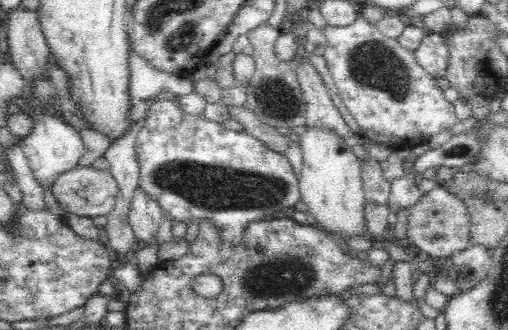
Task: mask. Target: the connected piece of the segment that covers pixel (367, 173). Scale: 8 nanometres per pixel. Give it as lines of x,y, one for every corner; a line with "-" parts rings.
368,155
364,162
360,161
360,169
366,202
388,203
391,194
390,182
383,175
381,164

